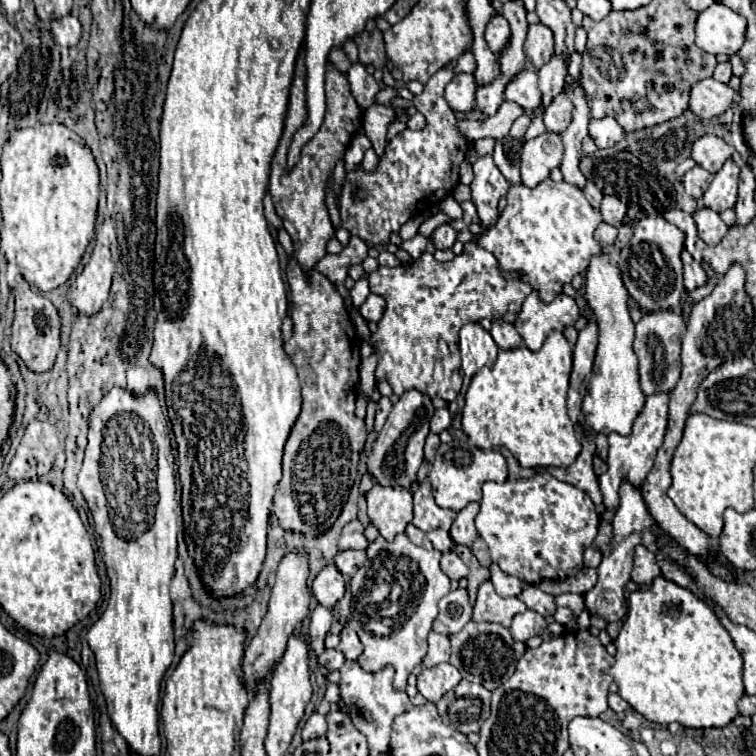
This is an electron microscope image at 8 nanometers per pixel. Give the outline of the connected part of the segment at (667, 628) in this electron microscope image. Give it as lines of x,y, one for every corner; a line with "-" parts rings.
656,577
646,591
634,591
628,599
630,611
622,623
616,643
616,663
610,669
612,679
618,683
618,693
642,717
652,723
668,725
672,721
684,727
724,727
736,715
736,703
744,695
742,683
742,655
736,649
730,633
720,625
712,607
698,599
692,591

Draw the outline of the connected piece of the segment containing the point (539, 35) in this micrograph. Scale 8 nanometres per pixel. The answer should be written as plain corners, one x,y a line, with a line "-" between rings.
542,23
530,25
524,41
524,53
528,53
528,61
534,69
540,69
540,65
546,65
554,53
552,31

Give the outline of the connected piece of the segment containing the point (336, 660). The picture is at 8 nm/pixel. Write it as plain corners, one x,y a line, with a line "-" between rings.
326,649
318,657
318,663
324,665
328,671
334,671
334,669
340,669
344,665
344,655
338,649

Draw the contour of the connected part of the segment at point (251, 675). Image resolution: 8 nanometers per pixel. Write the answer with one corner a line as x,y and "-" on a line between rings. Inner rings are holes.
290,551
284,555
284,559
278,565
276,581
272,585
272,595
268,603
268,613
262,619
262,625
254,639
248,643
244,651
244,681
248,689
252,689
254,683
268,677
268,673
274,669
276,661
284,655
286,641
290,633
294,633
296,625
302,623
302,619
308,615
308,603
310,603
310,589
306,585
308,581
308,555
304,551

